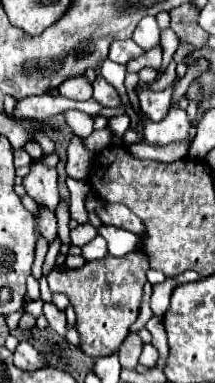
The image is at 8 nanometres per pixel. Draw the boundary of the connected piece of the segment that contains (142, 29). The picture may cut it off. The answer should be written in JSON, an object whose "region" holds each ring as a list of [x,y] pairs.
{"region":[[[144,17],[144,19],[138,23],[132,39],[134,39],[144,51],[156,47],[156,45],[160,43],[160,29],[158,29],[156,19],[154,19],[154,17]]]}

